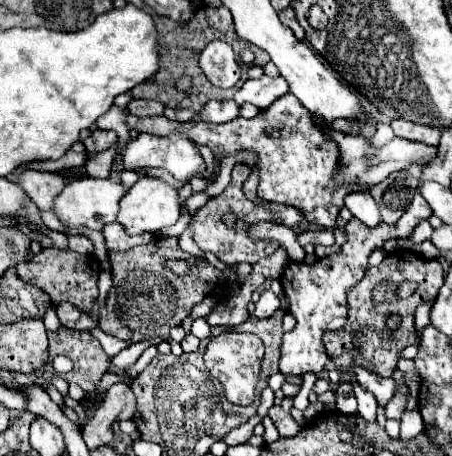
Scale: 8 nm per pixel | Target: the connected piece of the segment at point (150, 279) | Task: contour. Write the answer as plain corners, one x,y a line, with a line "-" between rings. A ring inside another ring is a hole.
159,237
149,245
131,247
127,251
109,251
109,261
113,271
113,287
105,305
99,307
99,327
105,333
129,343
149,341
155,337
167,341
169,329
181,325
195,303
203,301
221,281
229,281
229,275
211,263
201,263
197,257
185,253
175,237
-
171,257
191,259
191,263
197,263
197,269
185,277
177,277
163,265

